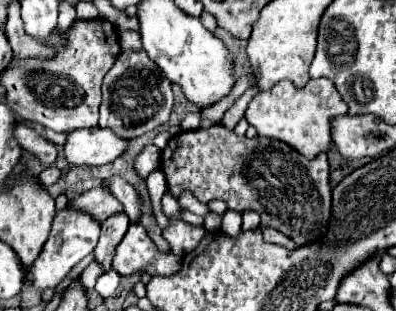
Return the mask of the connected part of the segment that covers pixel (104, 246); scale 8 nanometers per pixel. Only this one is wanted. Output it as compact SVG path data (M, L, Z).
M115 214L115 216L109 216L109 220L101 222L101 236L95 246L95 258L105 266L105 270L111 268L115 248L123 240L127 226L129 226L127 214Z

